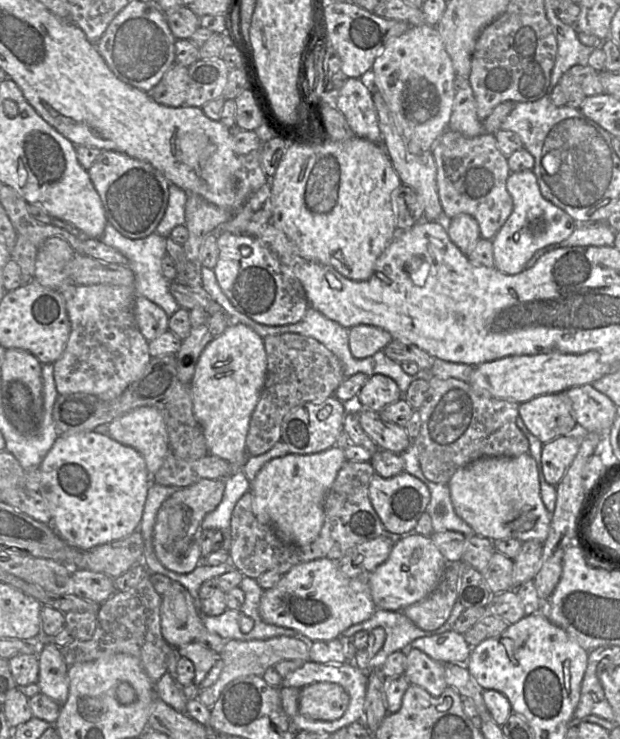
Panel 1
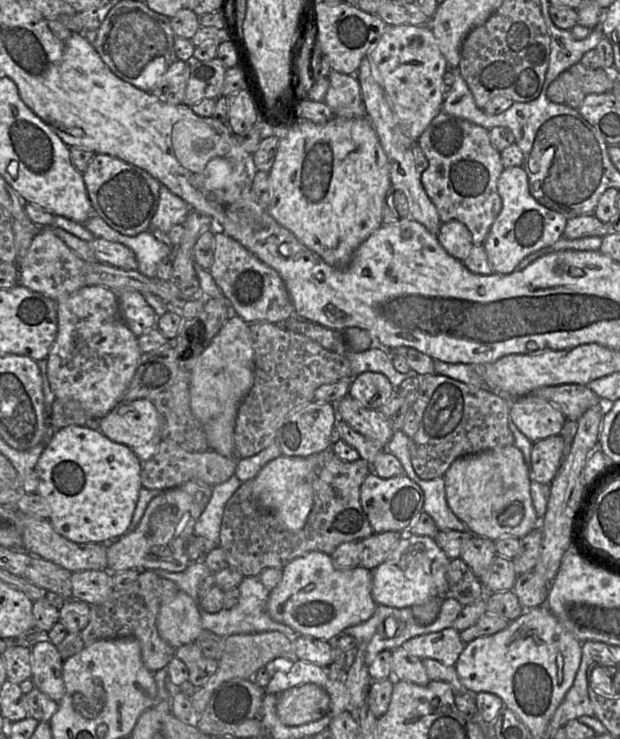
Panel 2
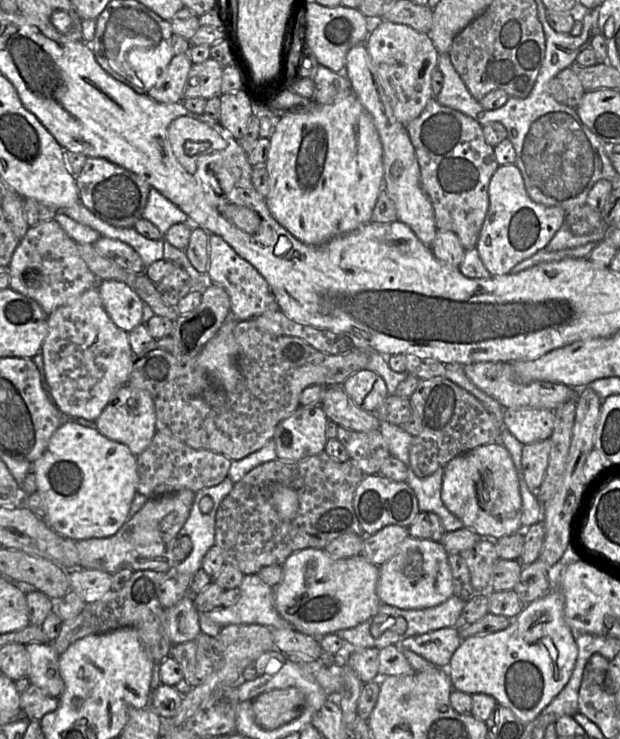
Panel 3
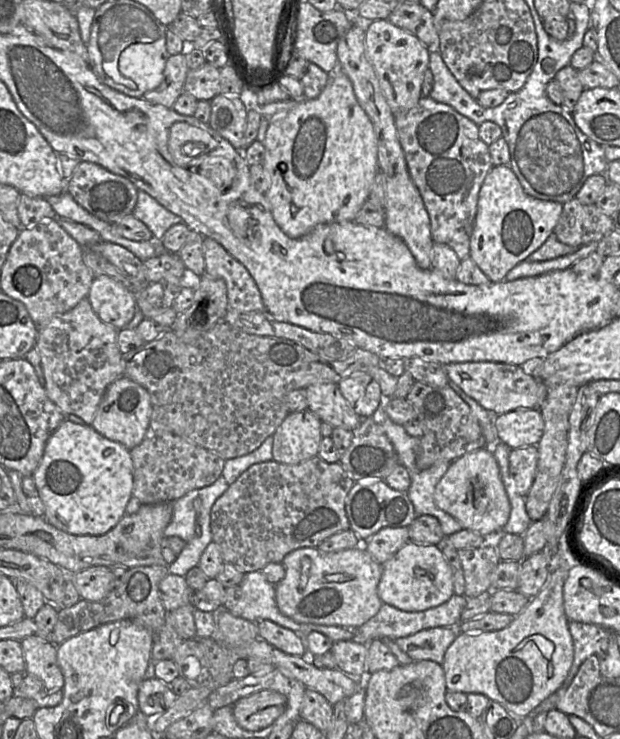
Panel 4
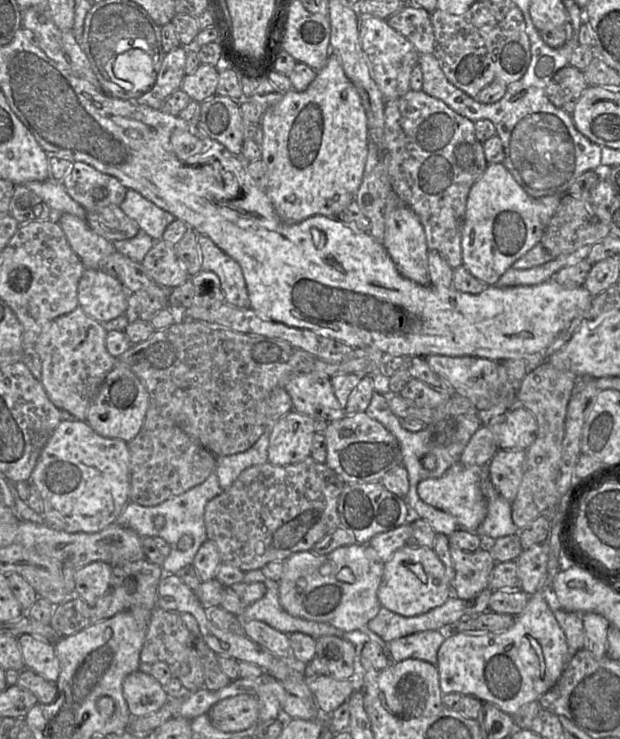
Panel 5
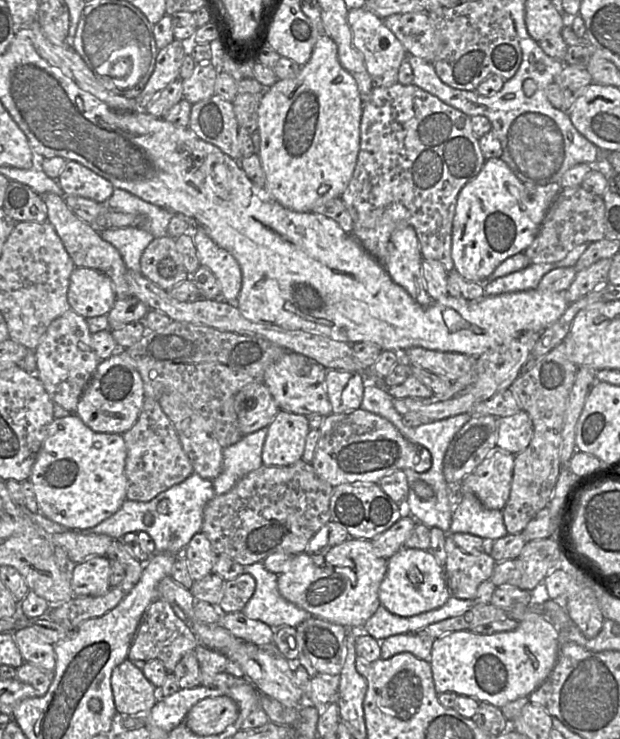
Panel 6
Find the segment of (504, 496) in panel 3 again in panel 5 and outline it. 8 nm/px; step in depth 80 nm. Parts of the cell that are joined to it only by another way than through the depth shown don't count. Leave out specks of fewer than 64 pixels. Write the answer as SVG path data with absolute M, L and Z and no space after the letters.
M457 462L441 477L420 481L417 485L418 496L423 502L454 516L460 526L459 529L476 532L487 514L486 499L480 489L480 480L484 468L465 466Z

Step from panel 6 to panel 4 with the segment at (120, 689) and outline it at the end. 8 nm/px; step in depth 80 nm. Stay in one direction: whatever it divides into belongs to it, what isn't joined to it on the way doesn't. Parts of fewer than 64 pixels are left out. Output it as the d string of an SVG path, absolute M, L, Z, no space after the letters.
M145 678L138 689L139 712L146 717L157 717L166 712L177 697L169 684L158 678Z

